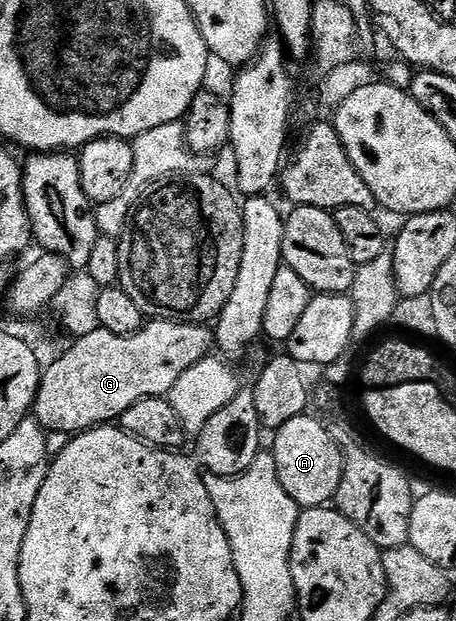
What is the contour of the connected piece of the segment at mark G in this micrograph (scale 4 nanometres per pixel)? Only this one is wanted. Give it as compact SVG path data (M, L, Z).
M156 319L147 322L134 335L117 335L99 329L73 340L70 348L63 350L52 365L42 372L42 380L38 386L38 396L34 398L33 418L47 431L65 437L73 437L83 431L91 431L94 427L113 424L121 420L124 409L136 405L136 401L144 401L148 397L169 396L172 385L180 381L180 377L192 365L207 358L215 346L213 330L200 323L171 323L168 319Z

